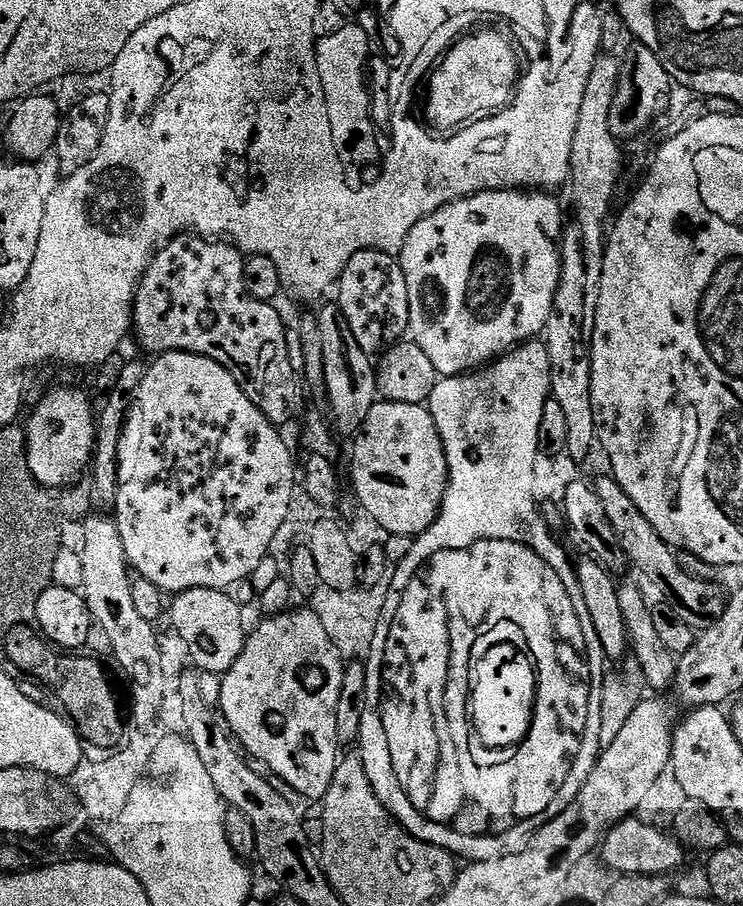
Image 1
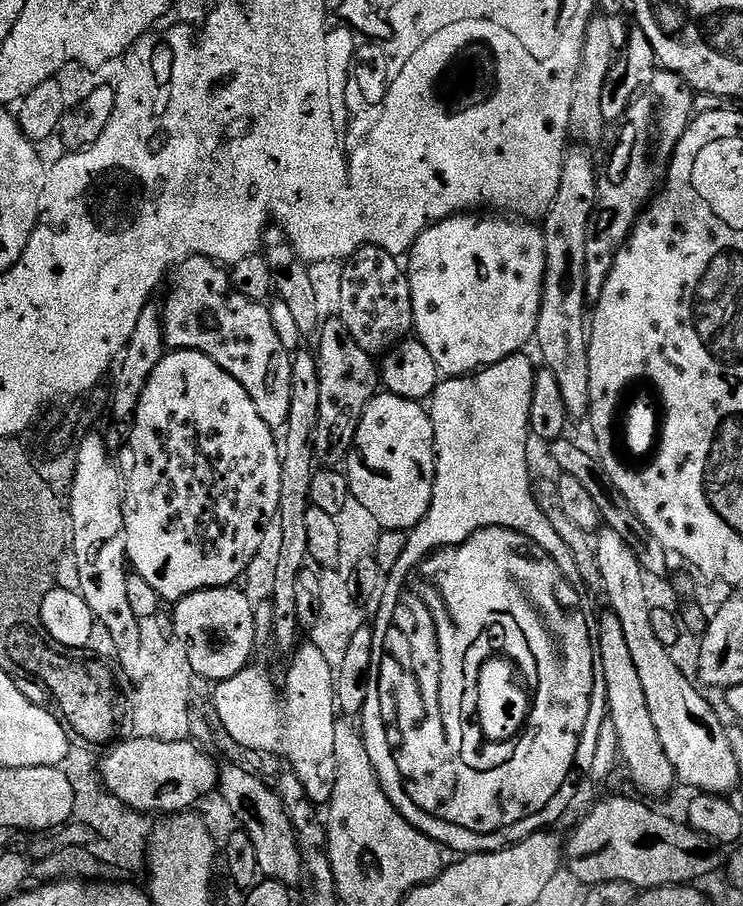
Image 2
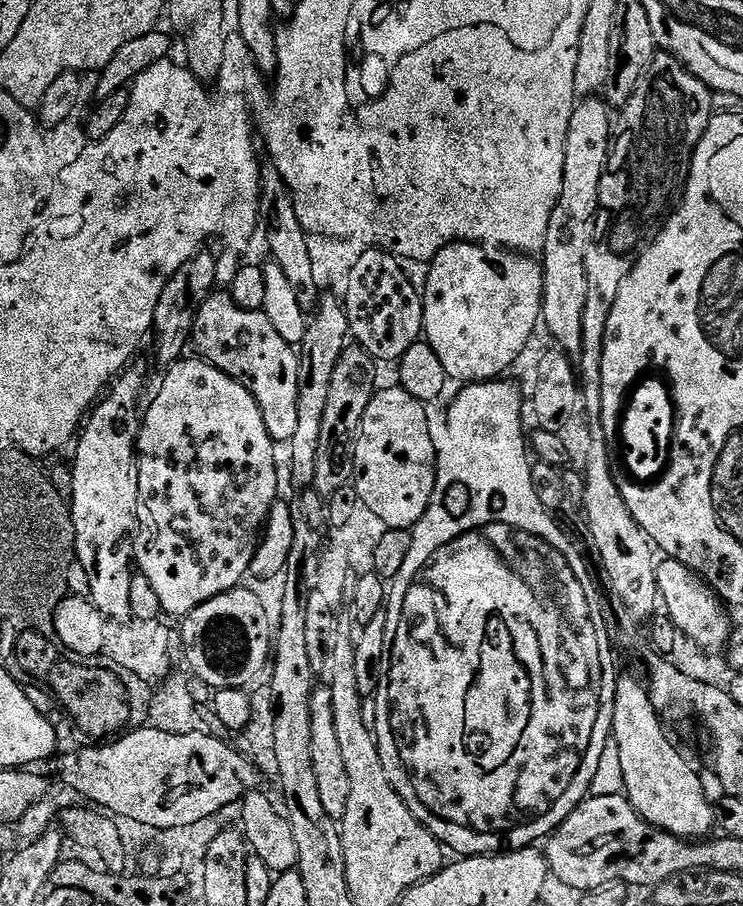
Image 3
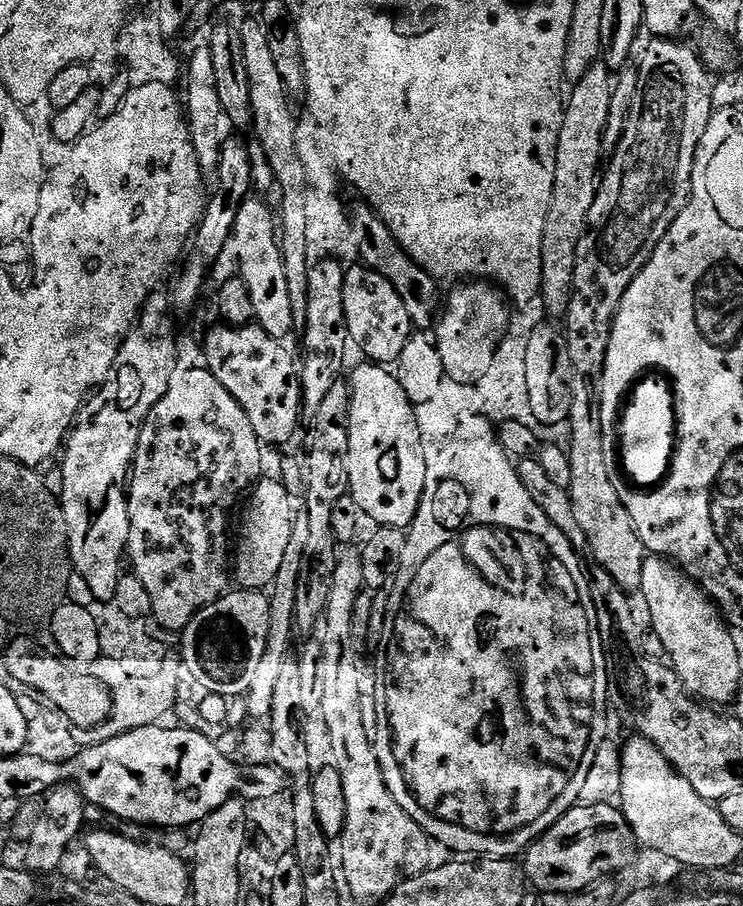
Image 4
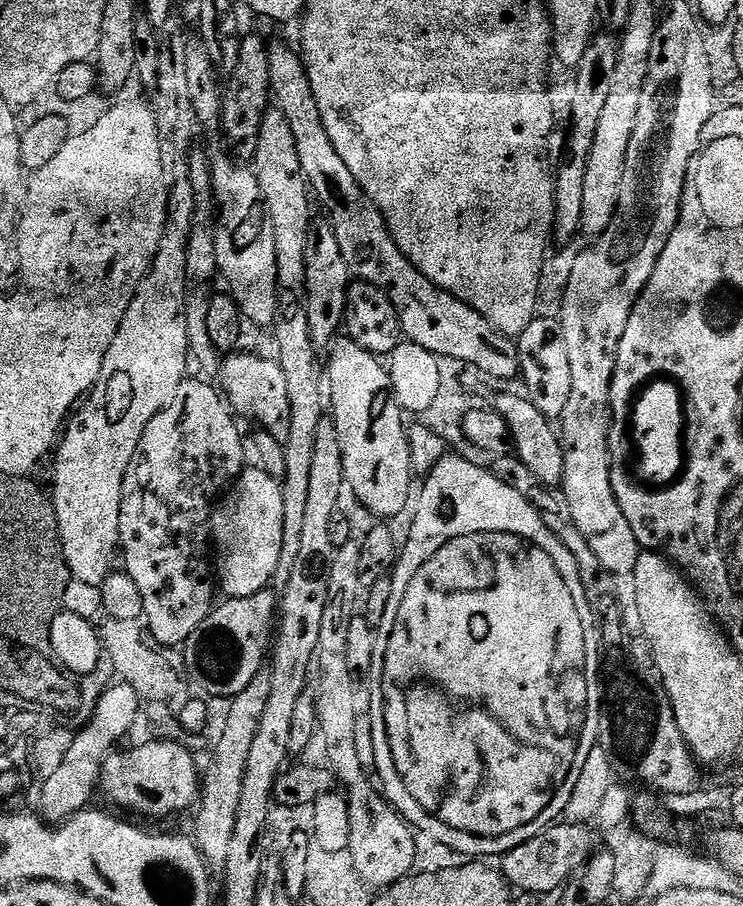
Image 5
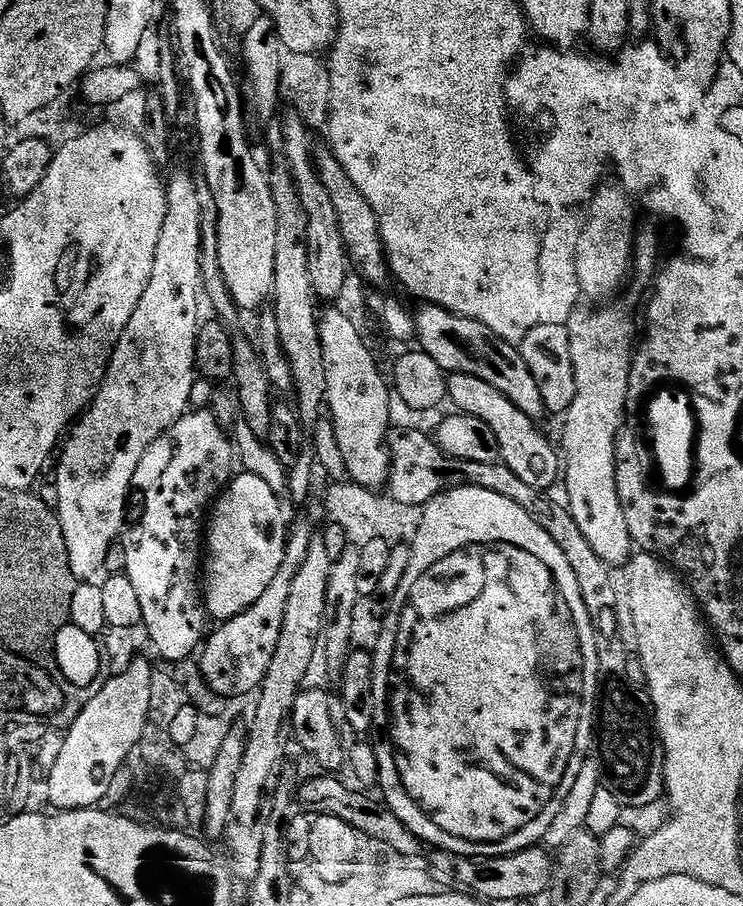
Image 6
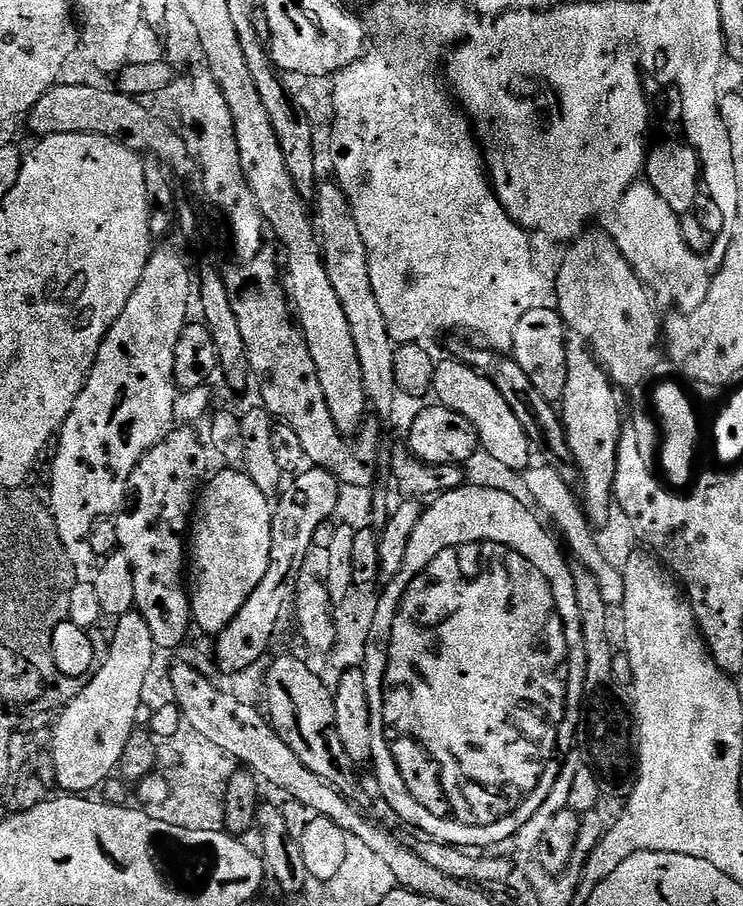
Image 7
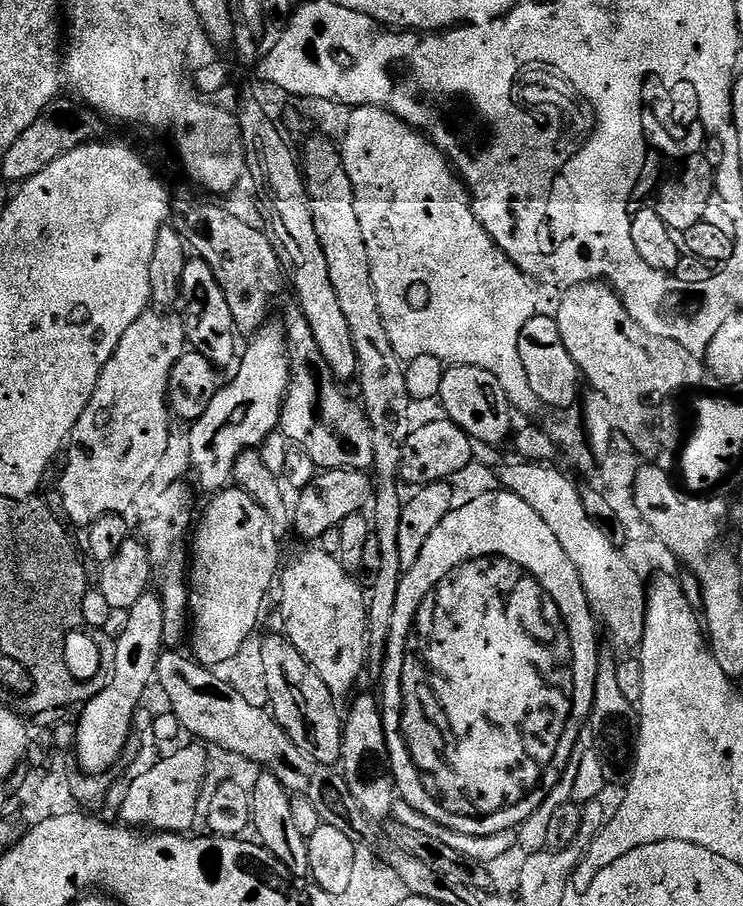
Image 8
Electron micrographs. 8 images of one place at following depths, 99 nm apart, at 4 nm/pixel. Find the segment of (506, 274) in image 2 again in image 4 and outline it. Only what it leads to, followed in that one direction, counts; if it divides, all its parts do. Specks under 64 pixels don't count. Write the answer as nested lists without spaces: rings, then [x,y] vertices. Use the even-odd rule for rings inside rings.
[[[460,282],[452,293],[447,293],[442,304],[442,311],[434,324],[434,343],[438,354],[442,358],[445,377],[454,383],[478,382],[493,362],[496,348],[510,328],[508,320],[508,304],[505,293],[499,287],[488,282]]]

